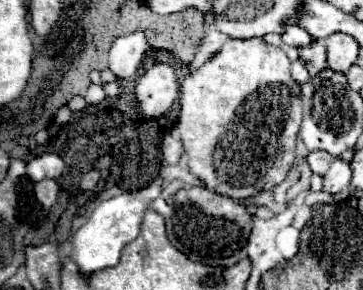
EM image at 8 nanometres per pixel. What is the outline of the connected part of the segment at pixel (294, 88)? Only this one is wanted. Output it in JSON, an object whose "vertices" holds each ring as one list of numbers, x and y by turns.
{"vertices":[[228,39,212,59,208,59,198,71,190,73,182,82,179,82,171,66,156,63,138,79,136,99,142,113,154,119,168,111,165,103,180,103,178,131,188,153,190,173,208,189,218,191,234,201,258,195,260,191,282,183,296,157,294,137,286,139,280,135,298,135,302,121,300,85,290,77,290,61,286,53,264,43,262,39]]}

